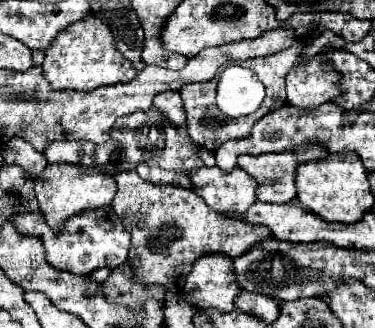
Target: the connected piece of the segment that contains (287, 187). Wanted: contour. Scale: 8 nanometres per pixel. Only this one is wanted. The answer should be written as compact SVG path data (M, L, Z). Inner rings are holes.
M301 145L283 153L267 153L267 155L259 155L259 157L251 157L251 155L241 155L239 157L239 167L243 171L247 171L257 183L257 199L265 201L265 203L287 203L295 197L295 167L313 159L323 159L327 157L327 149L323 149L323 145Z

